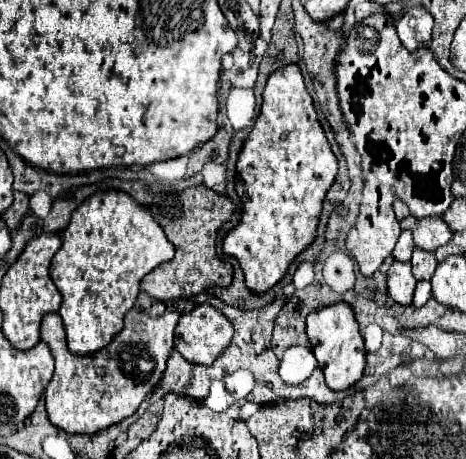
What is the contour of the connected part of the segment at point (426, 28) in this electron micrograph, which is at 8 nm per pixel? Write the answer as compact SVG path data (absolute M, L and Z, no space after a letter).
M410 7L398 21L398 37L408 51L416 51L430 43L434 19L424 7Z

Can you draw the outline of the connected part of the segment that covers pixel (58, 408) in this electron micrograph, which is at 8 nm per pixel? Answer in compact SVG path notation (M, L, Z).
M130 309L124 317L124 331L118 333L108 347L92 355L72 355L66 345L60 315L46 315L42 319L40 335L56 361L54 377L44 393L50 421L70 435L84 435L112 427L136 413L166 369L166 361L174 349L174 329L178 319L178 311L152 317L140 309Z

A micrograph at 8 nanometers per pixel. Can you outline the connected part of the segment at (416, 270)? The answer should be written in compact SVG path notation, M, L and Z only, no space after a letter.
M414 249L410 263L412 263L412 273L416 279L430 279L436 271L436 265L438 265L434 253L424 251L424 249Z

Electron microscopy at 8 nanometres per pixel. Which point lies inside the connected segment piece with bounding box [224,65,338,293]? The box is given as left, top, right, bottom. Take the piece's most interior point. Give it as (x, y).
(286, 166)

